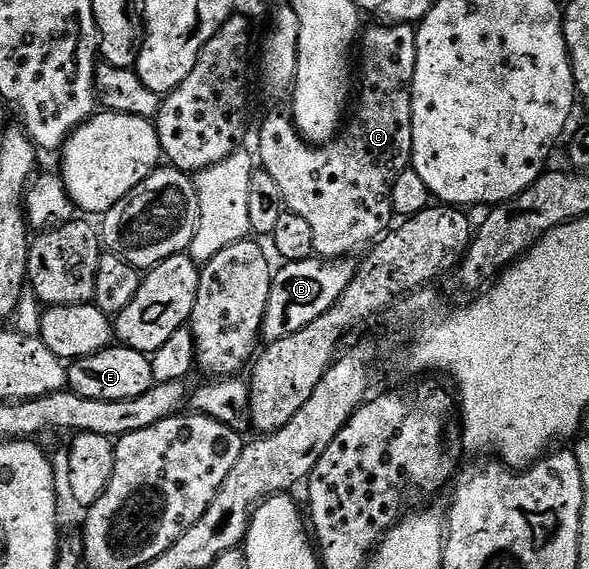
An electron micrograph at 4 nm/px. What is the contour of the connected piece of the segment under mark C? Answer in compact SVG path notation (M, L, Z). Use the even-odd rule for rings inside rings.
M374 24L370 31L363 33L360 38L360 50L362 46L362 95L358 98L358 111L354 114L354 119L335 137L325 144L311 144L298 133L297 126L294 125L294 119L289 113L270 114L262 122L262 127L258 130L258 154L257 161L261 169L276 180L280 192L284 192L287 211L296 216L300 216L312 227L312 244L314 253L317 257L327 260L335 258L349 258L357 255L357 250L365 251L367 247L378 241L383 234L391 229L396 215L392 208L392 184L396 184L396 176L404 172L412 162L412 88L414 87L414 73L416 72L416 36L417 29L410 24Z

